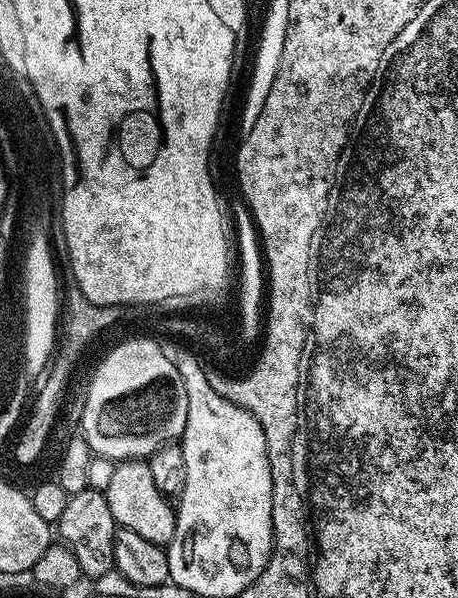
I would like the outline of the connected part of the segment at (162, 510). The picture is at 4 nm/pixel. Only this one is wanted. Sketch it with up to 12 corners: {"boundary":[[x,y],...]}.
{"boundary":[[146,460],[118,462],[105,492],[118,528],[170,545],[176,510]]}

